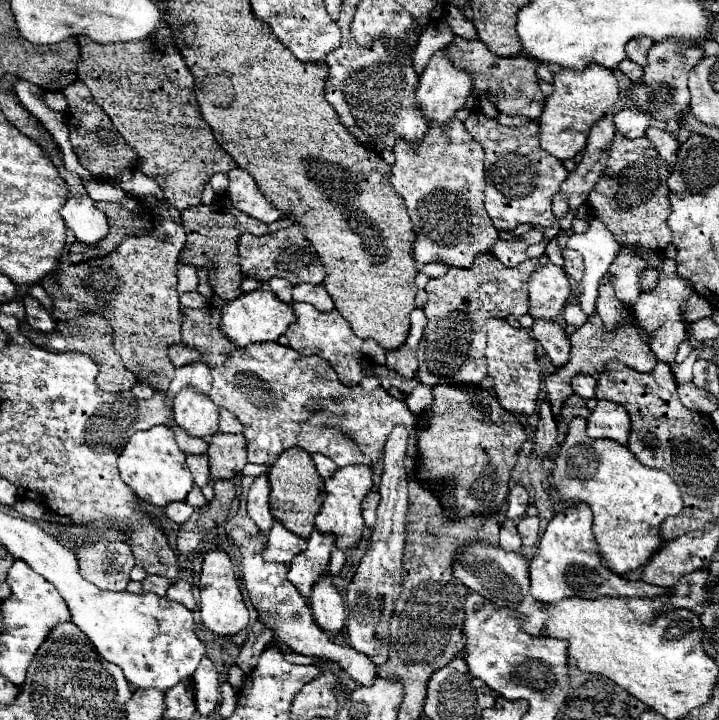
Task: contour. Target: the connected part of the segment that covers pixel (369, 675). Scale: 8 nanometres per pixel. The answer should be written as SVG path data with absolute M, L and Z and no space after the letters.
M330 640L330 650L328 650L328 658L336 660L348 674L350 678L354 678L360 684L372 684L376 678L376 664L370 662L370 658L362 656L360 652L356 652L350 646L338 646Z

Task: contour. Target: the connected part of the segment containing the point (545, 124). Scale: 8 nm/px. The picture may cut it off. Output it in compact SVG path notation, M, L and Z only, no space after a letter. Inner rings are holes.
M596 64L584 70L560 70L553 79L554 92L546 98L540 118L540 144L556 158L568 160L586 148L590 128L614 106L618 98L618 80L610 70Z

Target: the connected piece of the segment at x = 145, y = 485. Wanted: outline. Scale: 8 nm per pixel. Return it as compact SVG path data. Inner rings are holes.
M152 426L150 430L142 430L142 432L136 432L130 442L126 444L126 448L122 450L120 458L118 458L118 468L120 468L120 476L122 480L136 492L136 496L152 506L166 506L170 502L184 502L188 492L192 490L194 486L194 480L192 480L192 474L188 472L188 466L186 466L186 454L178 448L176 440L174 440L174 432L166 426Z

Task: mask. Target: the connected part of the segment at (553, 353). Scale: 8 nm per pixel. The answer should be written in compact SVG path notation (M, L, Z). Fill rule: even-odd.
M538 320L532 326L532 336L544 346L544 350L548 352L548 356L552 358L552 364L556 368L566 364L566 360L570 356L570 342L568 342L562 326L558 326L556 322Z

